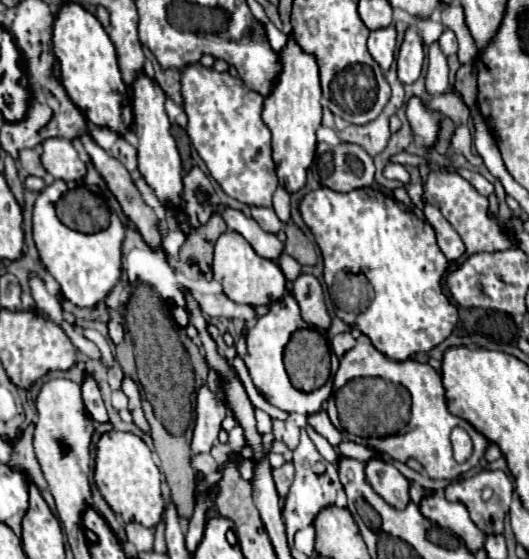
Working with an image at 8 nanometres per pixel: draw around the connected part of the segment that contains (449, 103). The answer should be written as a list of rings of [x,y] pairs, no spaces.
[[[454,92],[444,94],[444,96],[432,96],[428,106],[432,106],[432,110],[436,110],[436,114],[448,116],[454,124],[466,124],[468,118],[470,118],[466,104]]]

